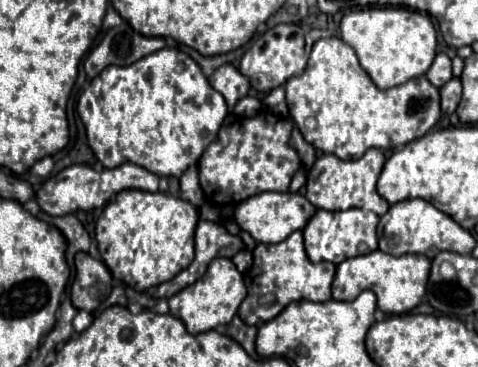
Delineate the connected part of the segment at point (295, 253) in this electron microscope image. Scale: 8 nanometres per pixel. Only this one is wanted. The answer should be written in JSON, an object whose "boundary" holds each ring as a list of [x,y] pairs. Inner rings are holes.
{"boundary":[[[294,231],[288,239],[276,245],[256,245],[254,249],[254,263],[250,269],[250,283],[248,283],[248,295],[240,305],[238,315],[246,325],[260,325],[270,319],[274,319],[288,303],[308,299],[308,301],[330,301],[330,287],[334,281],[334,271],[336,265],[314,265],[306,251],[304,251],[304,239],[302,231]],[[270,295],[274,301],[272,303],[258,303],[260,297]]]}

